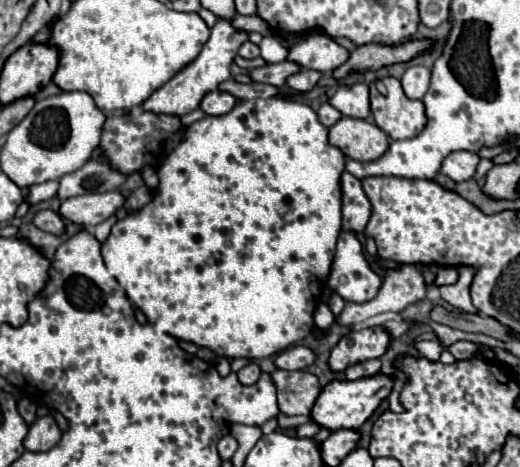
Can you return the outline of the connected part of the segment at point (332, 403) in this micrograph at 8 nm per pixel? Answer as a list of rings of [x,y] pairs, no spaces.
[[[381,372],[359,380],[333,380],[323,388],[321,396],[317,398],[311,410],[311,416],[319,426],[325,426],[331,430],[339,430],[339,428],[357,430],[377,410],[377,406],[391,394],[393,384],[395,384],[395,378],[385,376]]]

